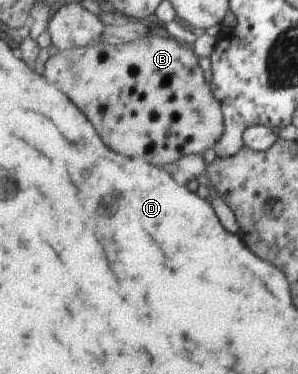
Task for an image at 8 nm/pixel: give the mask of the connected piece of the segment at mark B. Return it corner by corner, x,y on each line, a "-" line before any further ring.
151,31
149,37
131,43
113,45
102,41
87,47
59,51
46,61
41,75
47,79
47,85
55,85
81,108
83,115
93,122
113,151
152,159
162,168
183,155
203,155
207,149
214,149
225,135
224,108
213,91
210,72
201,69
201,59
198,58
197,51
187,47
183,41
175,37
159,37

